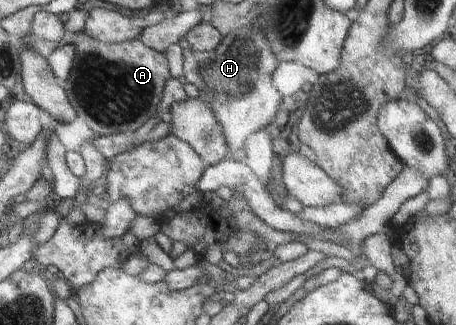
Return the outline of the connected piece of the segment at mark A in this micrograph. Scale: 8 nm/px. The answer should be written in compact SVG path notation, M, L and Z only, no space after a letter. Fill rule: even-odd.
M81 31L71 36L70 41L74 43L75 55L69 77L62 87L67 91L74 110L84 117L96 136L132 134L147 119L156 115L166 81L171 77L168 59L164 53L145 47L139 38L119 44L103 43L90 38L84 31Z

